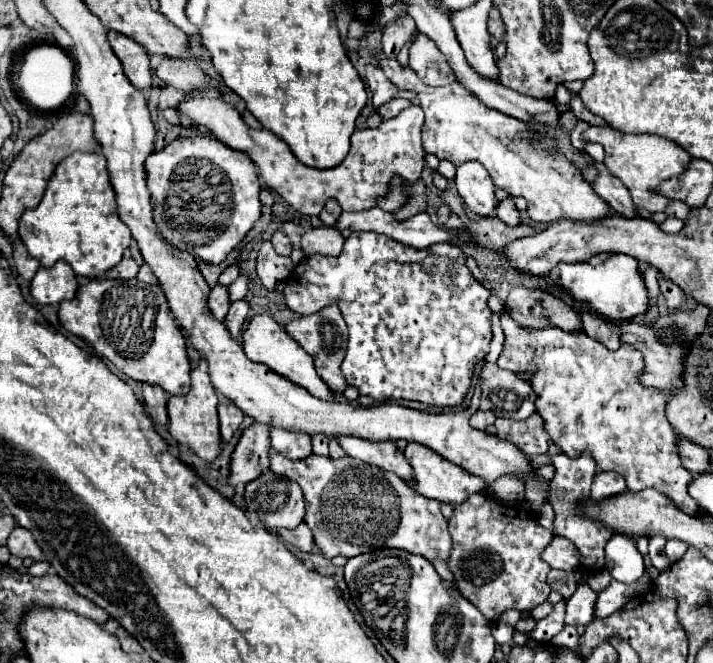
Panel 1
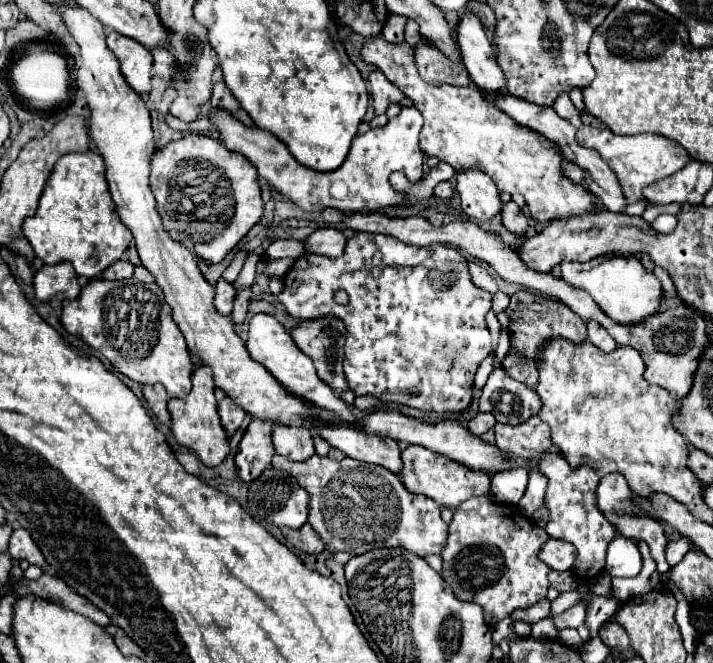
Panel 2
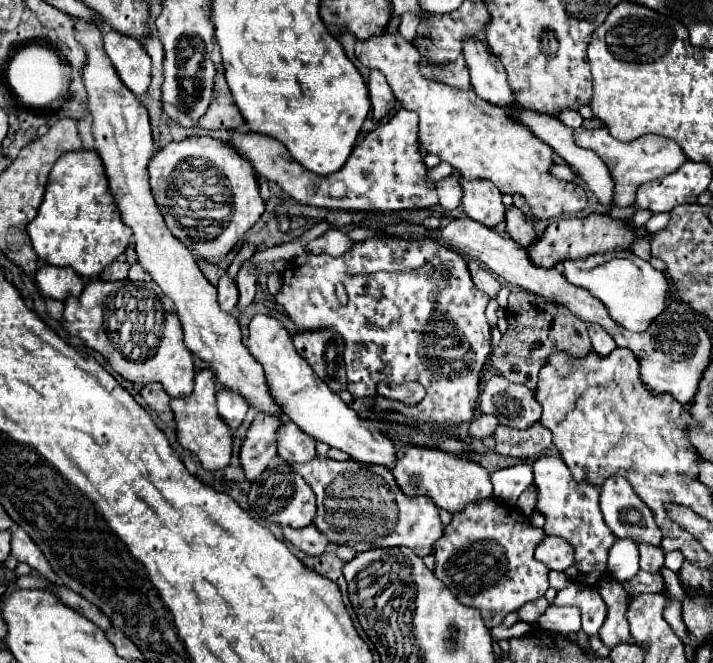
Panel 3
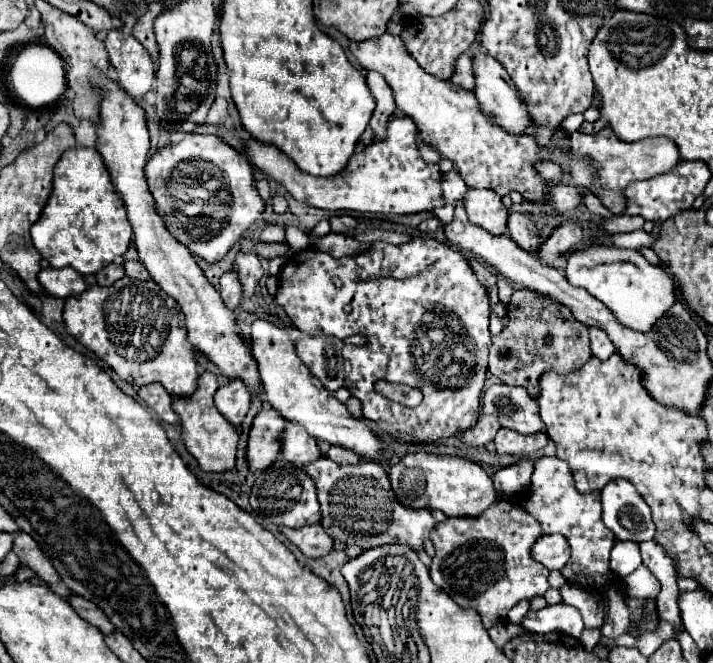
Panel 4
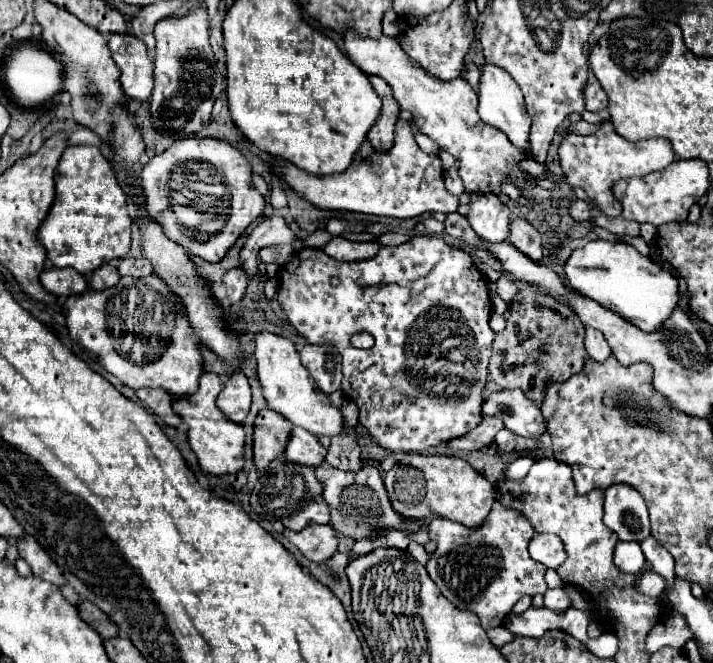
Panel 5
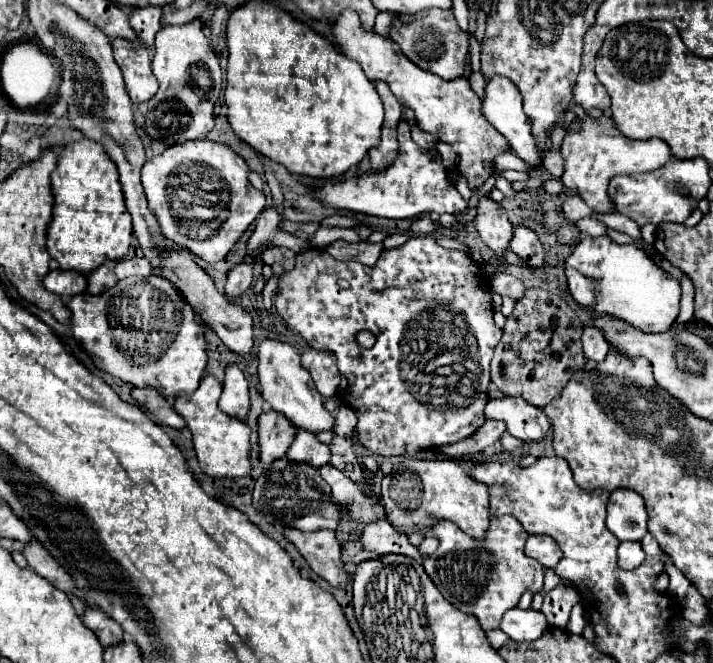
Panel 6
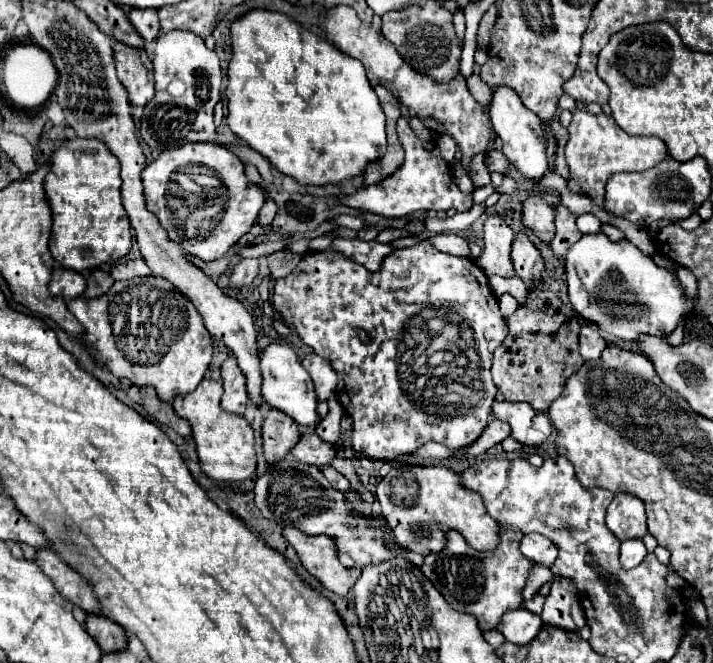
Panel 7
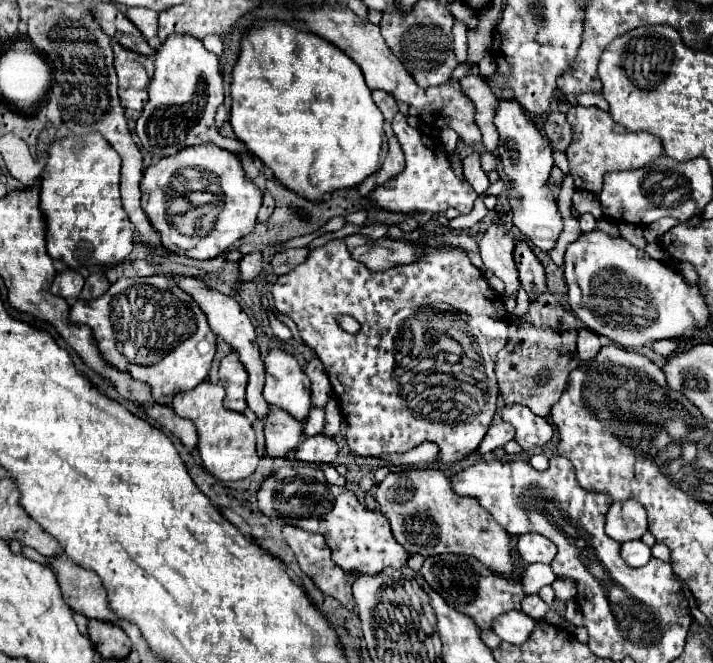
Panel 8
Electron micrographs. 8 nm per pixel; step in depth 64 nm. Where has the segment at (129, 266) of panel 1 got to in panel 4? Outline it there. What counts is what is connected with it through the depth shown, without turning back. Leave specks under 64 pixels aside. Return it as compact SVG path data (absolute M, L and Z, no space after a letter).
M108 264L100 274L96 274L96 280L102 284L102 286L108 286L108 284L114 284L116 280L120 280L124 276L124 268L122 264Z

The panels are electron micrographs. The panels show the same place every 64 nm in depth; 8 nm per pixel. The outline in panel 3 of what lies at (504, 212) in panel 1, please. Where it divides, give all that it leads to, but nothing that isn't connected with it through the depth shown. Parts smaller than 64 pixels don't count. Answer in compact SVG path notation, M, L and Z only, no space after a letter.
M510 206L506 210L506 232L510 238L520 242L524 248L536 238L534 234L534 222L524 216L524 212L516 206Z

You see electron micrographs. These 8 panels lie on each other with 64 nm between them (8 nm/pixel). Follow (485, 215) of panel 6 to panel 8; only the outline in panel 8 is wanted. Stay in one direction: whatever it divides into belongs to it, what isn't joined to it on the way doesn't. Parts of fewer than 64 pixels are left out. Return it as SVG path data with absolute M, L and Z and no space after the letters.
M490 224L484 238L480 240L480 256L484 268L494 272L506 284L506 294L510 296L516 296L516 290L520 286L512 258L514 246L514 234L504 224Z

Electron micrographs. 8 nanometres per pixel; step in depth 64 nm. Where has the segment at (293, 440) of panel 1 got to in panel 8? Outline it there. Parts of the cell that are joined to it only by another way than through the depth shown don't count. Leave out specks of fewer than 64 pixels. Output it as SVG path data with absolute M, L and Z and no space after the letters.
M316 434L316 436L306 436L298 448L296 448L296 458L302 462L310 462L310 464L332 464L336 460L338 454L338 446L332 438L324 436L324 434Z

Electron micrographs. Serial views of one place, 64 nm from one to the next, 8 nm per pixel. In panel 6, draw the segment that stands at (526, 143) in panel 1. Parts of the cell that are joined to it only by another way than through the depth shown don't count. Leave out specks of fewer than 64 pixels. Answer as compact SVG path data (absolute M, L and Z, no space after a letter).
M344 10L336 20L334 36L340 50L348 58L356 60L372 82L384 80L390 86L392 94L400 100L400 104L414 110L416 122L424 132L448 144L458 154L458 172L468 182L470 190L484 186L486 178L496 174L494 158L498 154L512 152L512 148L508 146L508 140L492 124L488 124L488 120L484 120L480 112L480 98L476 96L476 92L472 92L466 76L446 82L432 72L422 70L406 56L402 58L402 50L394 40L384 38L376 32L366 32L356 12L352 10Z

